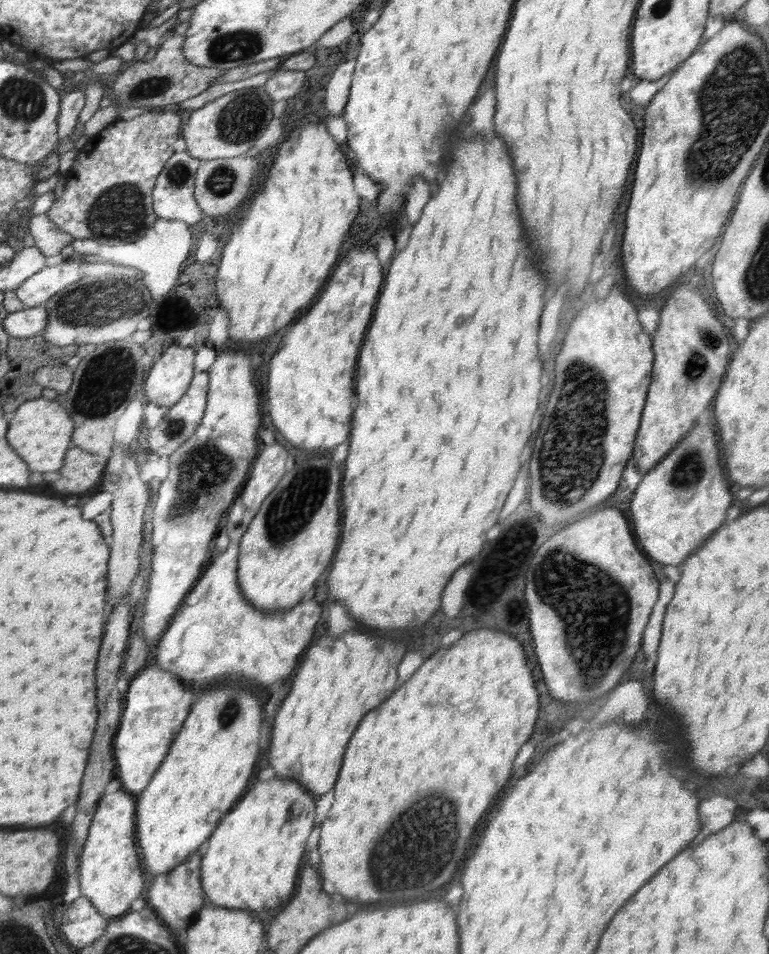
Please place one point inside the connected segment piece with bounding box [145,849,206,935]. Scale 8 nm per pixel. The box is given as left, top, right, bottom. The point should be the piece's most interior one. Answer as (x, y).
(177, 897)

